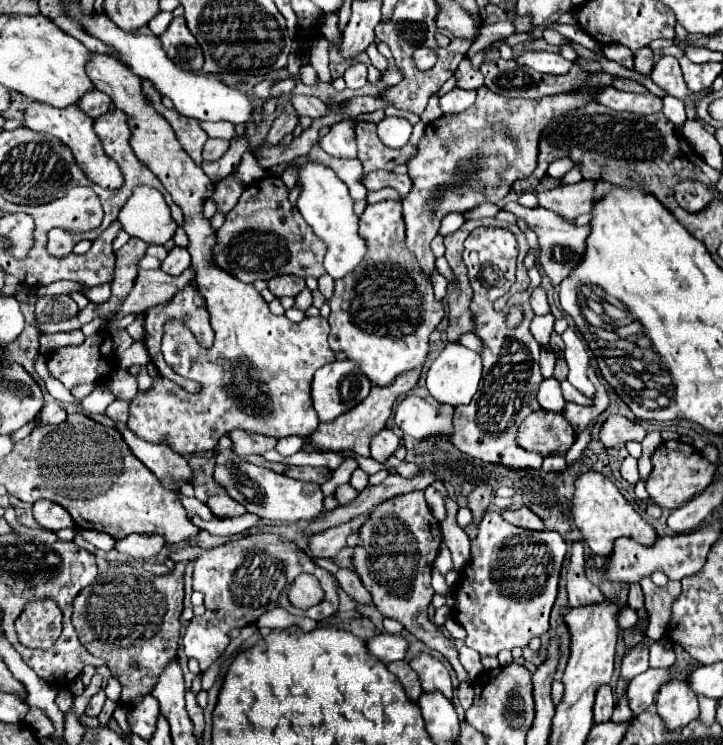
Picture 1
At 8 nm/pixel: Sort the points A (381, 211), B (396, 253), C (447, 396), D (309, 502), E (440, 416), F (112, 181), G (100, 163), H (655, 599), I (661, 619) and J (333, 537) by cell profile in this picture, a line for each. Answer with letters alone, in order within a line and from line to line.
A B
C
D
E
F G
H I
J

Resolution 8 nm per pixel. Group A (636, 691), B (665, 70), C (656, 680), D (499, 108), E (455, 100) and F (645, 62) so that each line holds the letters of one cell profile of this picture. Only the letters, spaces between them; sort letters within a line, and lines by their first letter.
A C
B
D
E
F

